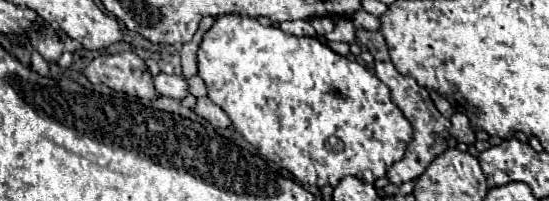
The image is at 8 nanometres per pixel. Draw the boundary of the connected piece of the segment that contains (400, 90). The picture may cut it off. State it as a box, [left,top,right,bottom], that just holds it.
[375,62,451,184]

